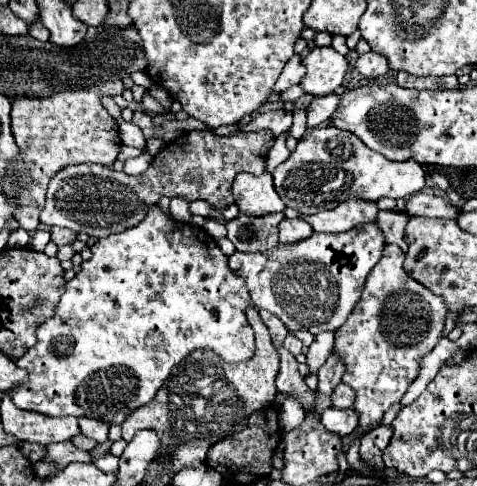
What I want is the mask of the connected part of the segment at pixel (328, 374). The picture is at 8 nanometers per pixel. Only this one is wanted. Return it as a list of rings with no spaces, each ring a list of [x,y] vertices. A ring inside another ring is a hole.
[[[332,354],[328,356],[328,360],[324,362],[324,366],[316,372],[318,374],[318,392],[322,394],[332,394],[332,390],[336,388],[336,384],[342,380],[342,374],[344,374],[344,366],[342,366],[342,358],[338,358],[338,354]]]

